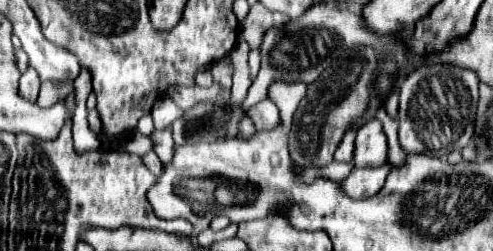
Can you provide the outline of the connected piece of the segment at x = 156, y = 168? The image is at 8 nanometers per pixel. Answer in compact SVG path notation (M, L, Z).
M150 151L143 156L142 161L151 173L157 177L160 176L163 170L163 164L154 151Z

